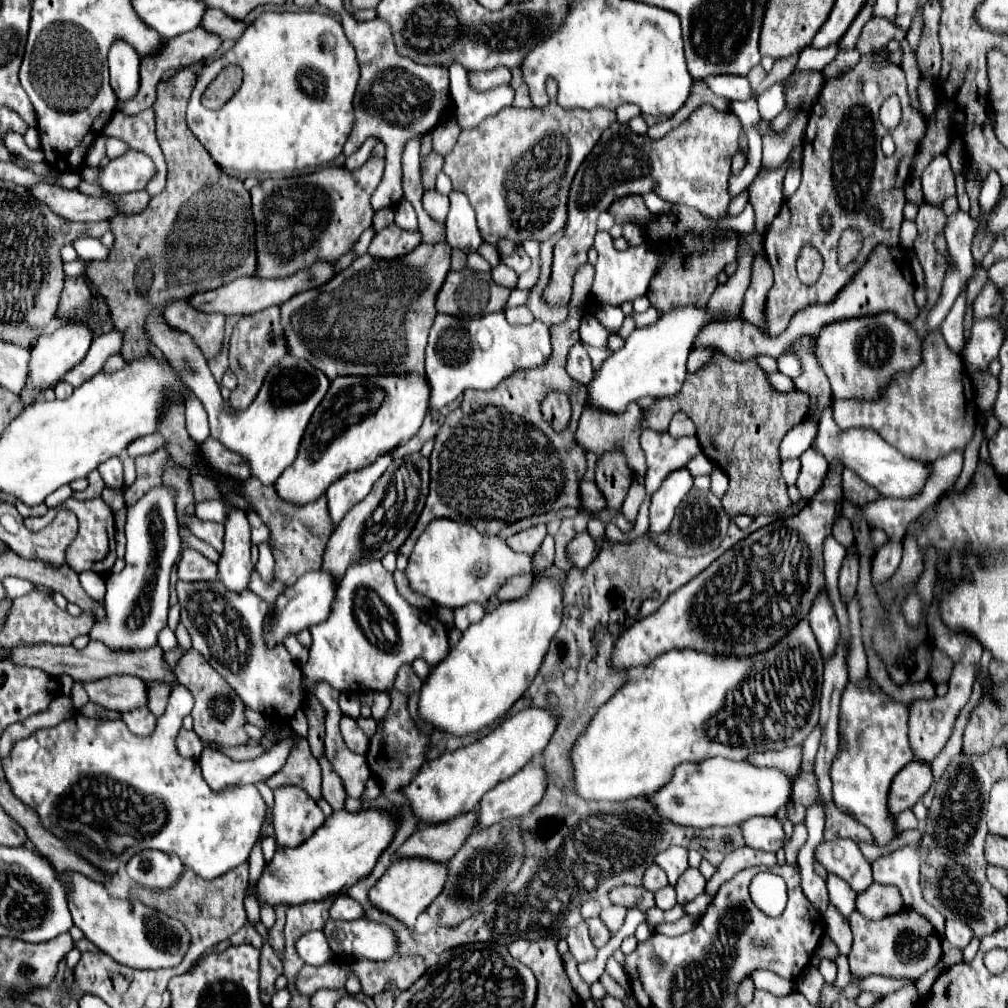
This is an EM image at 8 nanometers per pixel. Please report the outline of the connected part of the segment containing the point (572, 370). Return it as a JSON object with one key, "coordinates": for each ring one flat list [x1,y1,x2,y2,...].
{"coordinates":[[577,342,567,356,567,372,581,384,589,384,593,378,593,366,591,366,591,358,585,350,585,346,581,342]]}

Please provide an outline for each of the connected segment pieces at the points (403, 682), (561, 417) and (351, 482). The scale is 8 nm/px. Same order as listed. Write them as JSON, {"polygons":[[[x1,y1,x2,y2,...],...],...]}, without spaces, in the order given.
{"polygons":[[[403,666,403,668,397,672,393,690,401,692,403,696,409,696,409,694,413,694,413,692,419,692,419,688,421,688,421,680,415,676,415,672,411,670,411,666]],[[549,392,547,398,543,400,541,410,555,430,565,430,571,410,569,410,569,400,563,392]],[[383,454,371,466,361,468,357,472,347,472,327,488,325,496,327,496,327,508,329,508,329,518,333,526,337,526,343,520,349,508,361,502,365,494,369,494,373,482,387,470,389,462,393,462,393,456]]]}

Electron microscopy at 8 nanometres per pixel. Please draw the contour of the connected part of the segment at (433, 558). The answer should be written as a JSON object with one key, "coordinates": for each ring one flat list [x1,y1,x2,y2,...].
{"coordinates":[[437,518,425,528,425,532,417,540,417,544,409,556,409,564,405,570,405,576,409,580,409,588,413,592,423,594,423,596,431,598,435,604,447,606,447,608,459,608,459,606,465,606,467,602,487,604,489,598,493,598,499,592,497,586,503,586,509,578,513,578,517,574,535,576,533,554,521,554,521,552,509,550,507,542,501,540,499,536,485,536,485,534,477,532,475,526,459,524,459,522,453,522,447,518,445,520]]}

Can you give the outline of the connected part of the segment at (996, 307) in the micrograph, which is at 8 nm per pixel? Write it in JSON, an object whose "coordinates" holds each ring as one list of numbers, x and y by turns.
{"coordinates":[[987,282,981,294,973,302,973,318,997,318,1001,314,1001,302,993,282]]}

